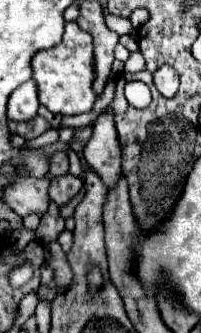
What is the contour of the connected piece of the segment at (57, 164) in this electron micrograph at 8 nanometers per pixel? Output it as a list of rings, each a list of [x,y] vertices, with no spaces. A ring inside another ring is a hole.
[[[62,150],[62,152],[56,152],[54,158],[52,158],[52,172],[50,172],[50,178],[68,174],[68,166],[70,166],[70,162],[68,162],[68,154],[66,154],[64,150]]]

